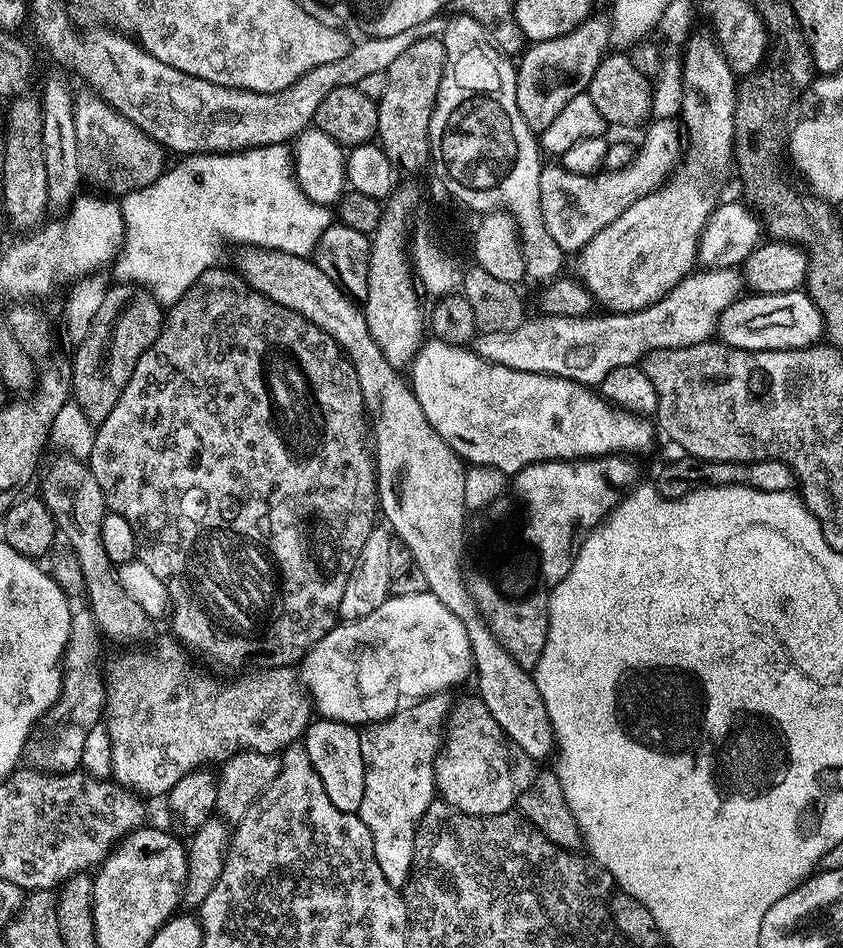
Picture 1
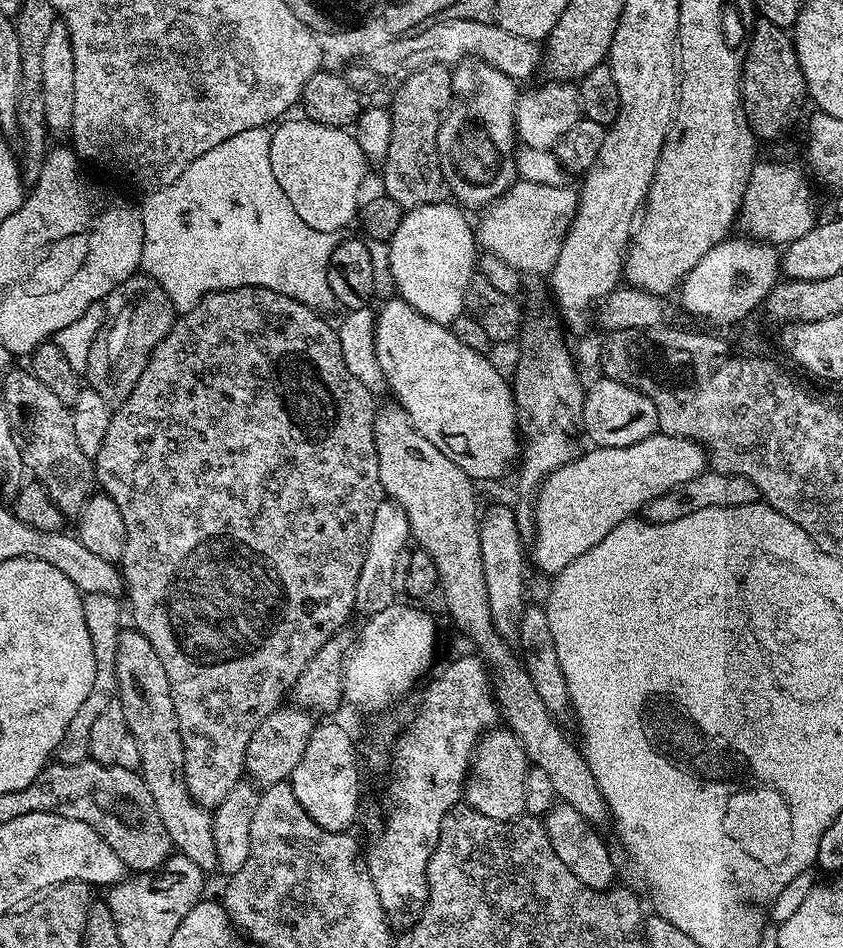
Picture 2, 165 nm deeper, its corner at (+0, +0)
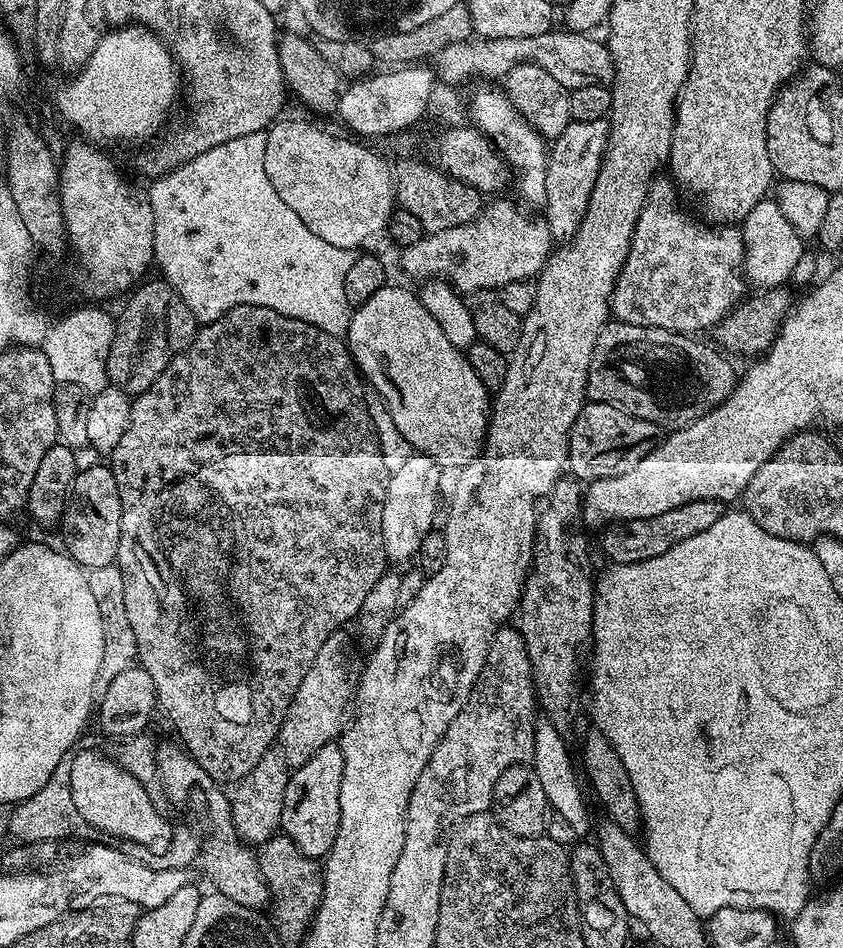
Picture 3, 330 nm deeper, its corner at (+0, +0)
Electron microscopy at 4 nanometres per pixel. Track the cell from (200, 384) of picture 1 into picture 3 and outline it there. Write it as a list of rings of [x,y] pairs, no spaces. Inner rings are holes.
[[[249,304],[234,306],[230,310],[226,310],[226,314],[222,314],[222,318],[197,327],[192,339],[169,359],[168,365],[158,374],[156,381],[131,401],[128,425],[121,440],[110,453],[110,467],[114,474],[114,482],[118,482],[118,498],[122,502],[122,522],[120,523],[118,554],[115,563],[122,574],[125,614],[130,622],[130,630],[134,630],[136,659],[139,667],[144,668],[146,674],[150,674],[150,678],[154,678],[159,707],[162,712],[164,708],[169,722],[176,727],[176,732],[180,735],[178,740],[184,751],[194,758],[194,762],[198,762],[198,766],[202,766],[202,770],[206,770],[206,774],[210,774],[210,778],[214,778],[218,782],[225,782],[224,780],[239,782],[246,774],[250,774],[250,770],[254,770],[254,766],[258,766],[262,757],[269,755],[271,748],[268,747],[271,744],[273,747],[277,743],[280,727],[286,718],[286,710],[290,706],[298,686],[302,686],[302,678],[306,678],[306,670],[310,670],[310,662],[314,662],[314,658],[318,658],[318,650],[322,650],[326,638],[341,631],[345,627],[344,623],[351,616],[359,617],[360,607],[366,600],[366,594],[370,594],[370,590],[374,590],[374,582],[378,582],[378,578],[386,570],[386,557],[382,542],[382,506],[390,468],[389,465],[384,465],[380,436],[376,433],[372,412],[368,409],[367,402],[364,401],[363,387],[365,388],[365,385],[362,383],[362,377],[353,361],[352,353],[348,351],[348,345],[342,342],[341,337],[326,334],[326,330],[318,330],[318,326],[283,316],[266,306],[250,306]]]

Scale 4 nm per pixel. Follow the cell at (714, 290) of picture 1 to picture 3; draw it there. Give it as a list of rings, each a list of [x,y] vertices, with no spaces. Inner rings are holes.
[[[765,198],[746,214],[742,221],[744,233],[744,266],[743,275],[752,280],[761,289],[767,290],[787,285],[788,279],[796,272],[800,259],[804,256],[805,237],[796,232],[794,225],[787,220],[786,214],[775,199]]]

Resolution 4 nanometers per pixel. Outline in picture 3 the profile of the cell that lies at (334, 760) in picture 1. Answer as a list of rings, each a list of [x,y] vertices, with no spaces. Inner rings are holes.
[[[339,743],[322,746],[318,754],[310,758],[301,768],[295,769],[288,777],[282,802],[280,826],[283,835],[291,838],[296,849],[303,856],[313,858],[327,857],[334,846],[334,838],[340,825],[340,791],[342,790],[342,750]]]

